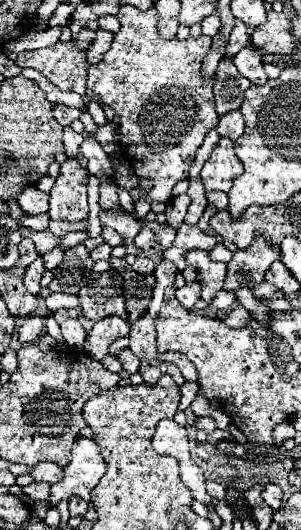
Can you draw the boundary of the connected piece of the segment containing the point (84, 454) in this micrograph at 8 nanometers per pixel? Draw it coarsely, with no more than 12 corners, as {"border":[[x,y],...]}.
{"border":[[77,439],[47,505],[91,491],[105,475],[101,447]]}

